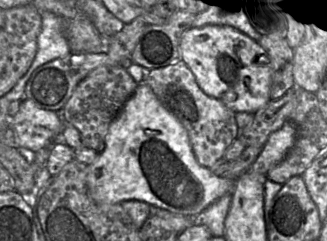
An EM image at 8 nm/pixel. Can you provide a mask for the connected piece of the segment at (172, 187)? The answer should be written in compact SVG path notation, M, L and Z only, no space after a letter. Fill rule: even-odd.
M144 82L138 83L134 93L111 122L105 137L105 147L89 165L87 175L89 193L98 203L117 204L126 200L139 200L191 218L224 194L231 193L234 182L235 180L225 176L217 176L209 168L198 163L187 130Z

